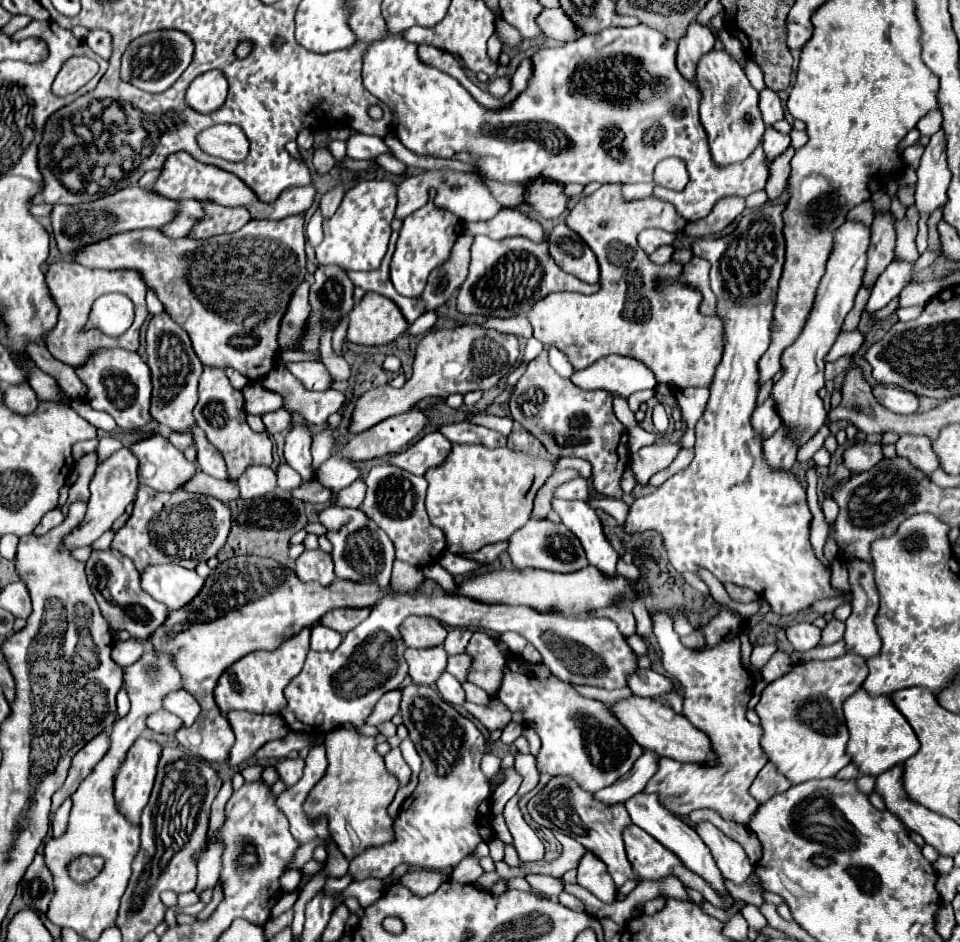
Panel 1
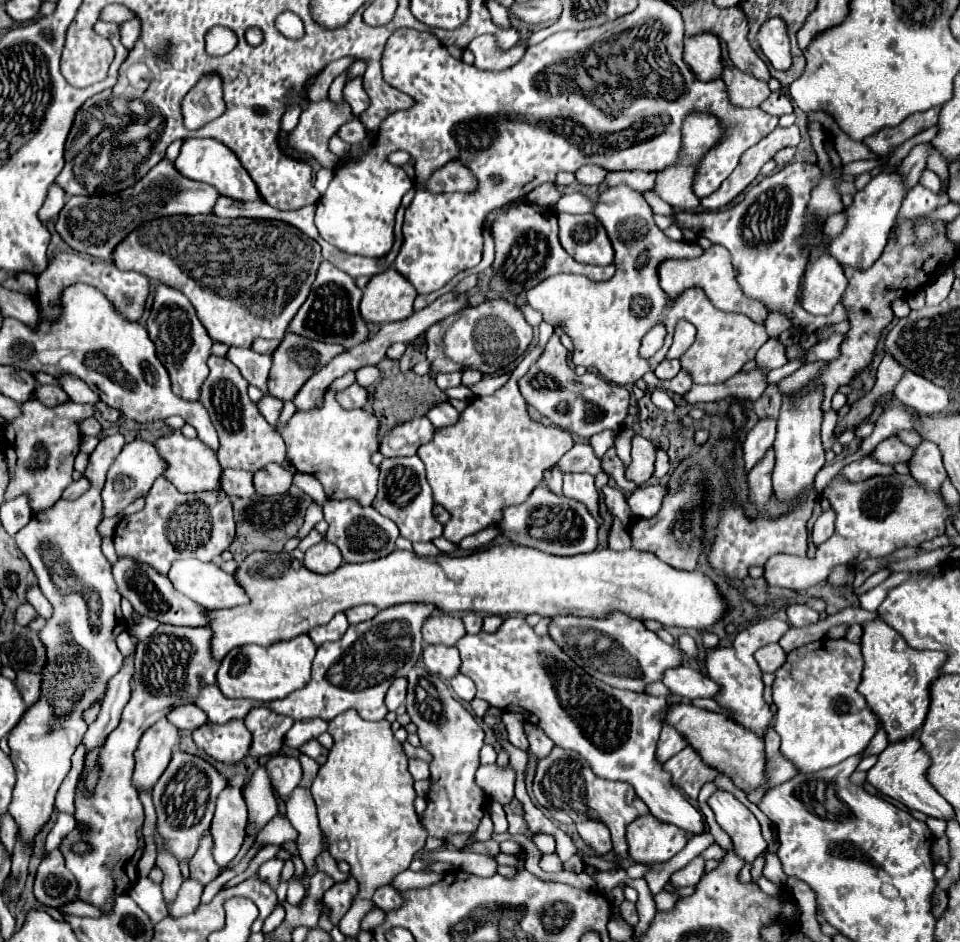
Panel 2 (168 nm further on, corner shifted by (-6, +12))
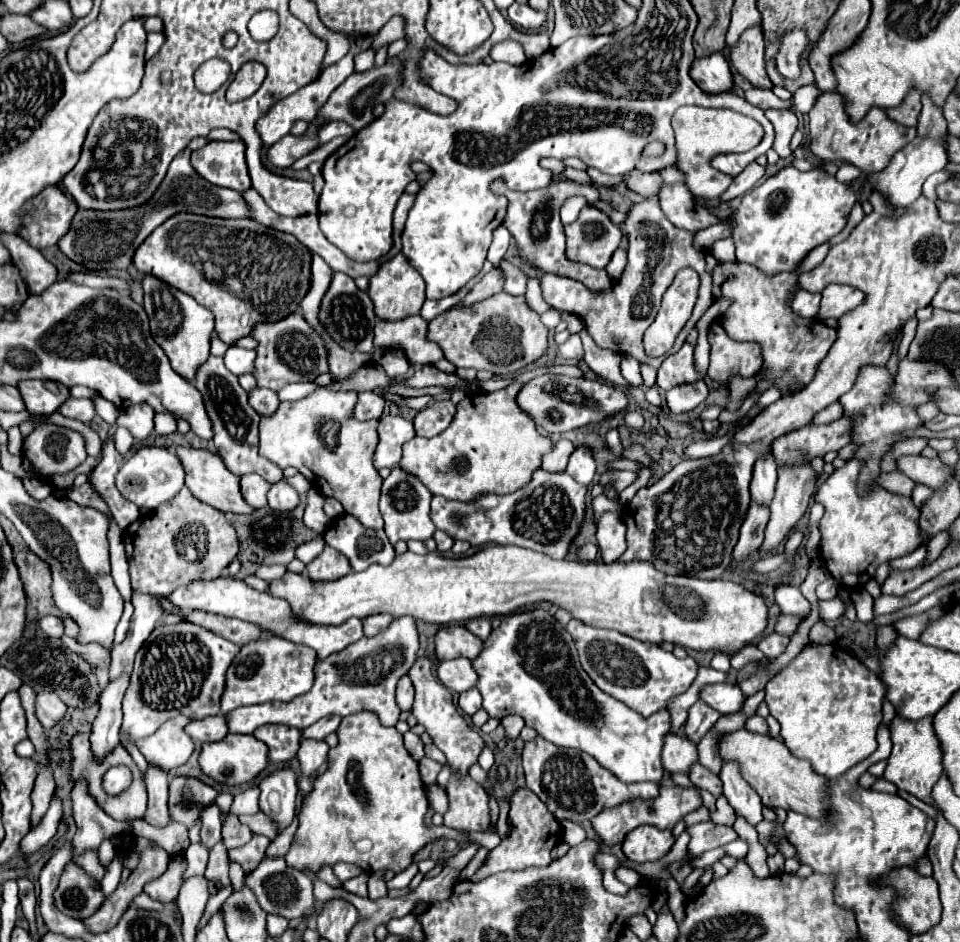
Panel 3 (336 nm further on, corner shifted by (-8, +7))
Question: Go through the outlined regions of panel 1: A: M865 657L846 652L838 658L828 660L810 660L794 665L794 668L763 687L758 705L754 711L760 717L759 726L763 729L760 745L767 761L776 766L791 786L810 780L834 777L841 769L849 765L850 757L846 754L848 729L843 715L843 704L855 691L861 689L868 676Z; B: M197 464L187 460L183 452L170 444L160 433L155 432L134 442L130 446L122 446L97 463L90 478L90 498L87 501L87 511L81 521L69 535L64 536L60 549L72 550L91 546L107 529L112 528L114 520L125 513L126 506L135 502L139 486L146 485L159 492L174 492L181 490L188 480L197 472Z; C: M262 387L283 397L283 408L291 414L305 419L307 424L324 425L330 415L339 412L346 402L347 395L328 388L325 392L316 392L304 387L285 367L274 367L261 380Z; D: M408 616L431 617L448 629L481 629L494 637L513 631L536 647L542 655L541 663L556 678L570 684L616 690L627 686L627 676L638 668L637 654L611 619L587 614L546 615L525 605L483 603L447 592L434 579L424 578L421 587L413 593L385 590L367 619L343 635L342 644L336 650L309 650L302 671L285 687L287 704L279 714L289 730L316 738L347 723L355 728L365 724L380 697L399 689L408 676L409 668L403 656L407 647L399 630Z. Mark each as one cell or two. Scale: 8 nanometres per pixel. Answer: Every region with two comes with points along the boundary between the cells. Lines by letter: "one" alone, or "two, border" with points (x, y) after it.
A: one
B: two, border (128, 447), (137, 460), (137, 481), (139, 485)
C: one
D: one

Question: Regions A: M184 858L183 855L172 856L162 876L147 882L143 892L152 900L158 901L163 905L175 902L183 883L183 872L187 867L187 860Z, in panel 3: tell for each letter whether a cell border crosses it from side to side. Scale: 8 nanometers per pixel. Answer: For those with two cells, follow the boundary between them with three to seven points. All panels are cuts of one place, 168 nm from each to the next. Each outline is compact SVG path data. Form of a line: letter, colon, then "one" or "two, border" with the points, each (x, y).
A: one

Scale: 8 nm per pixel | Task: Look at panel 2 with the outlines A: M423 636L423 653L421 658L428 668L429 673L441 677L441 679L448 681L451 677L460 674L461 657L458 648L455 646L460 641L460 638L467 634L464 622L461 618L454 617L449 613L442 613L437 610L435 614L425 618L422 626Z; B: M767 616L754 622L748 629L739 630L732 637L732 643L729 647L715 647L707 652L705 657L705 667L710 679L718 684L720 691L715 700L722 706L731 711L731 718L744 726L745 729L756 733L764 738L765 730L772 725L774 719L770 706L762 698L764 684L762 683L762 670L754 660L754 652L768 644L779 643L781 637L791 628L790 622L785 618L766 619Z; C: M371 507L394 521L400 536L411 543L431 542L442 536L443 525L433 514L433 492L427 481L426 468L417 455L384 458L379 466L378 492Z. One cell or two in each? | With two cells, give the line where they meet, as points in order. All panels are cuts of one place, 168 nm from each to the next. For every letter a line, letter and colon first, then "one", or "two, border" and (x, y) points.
A: two, border (424, 643), (439, 644), (454, 646)
B: one
C: one

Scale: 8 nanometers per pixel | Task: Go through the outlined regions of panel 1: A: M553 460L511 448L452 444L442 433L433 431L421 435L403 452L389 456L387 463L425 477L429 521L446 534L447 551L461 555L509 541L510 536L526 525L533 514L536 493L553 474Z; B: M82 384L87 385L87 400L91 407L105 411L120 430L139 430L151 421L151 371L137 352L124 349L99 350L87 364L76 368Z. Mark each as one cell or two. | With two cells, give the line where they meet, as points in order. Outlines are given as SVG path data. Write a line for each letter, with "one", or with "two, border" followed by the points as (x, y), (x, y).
A: two, border (453, 444), (446, 458), (440, 464), (431, 466), (424, 475)
B: one

